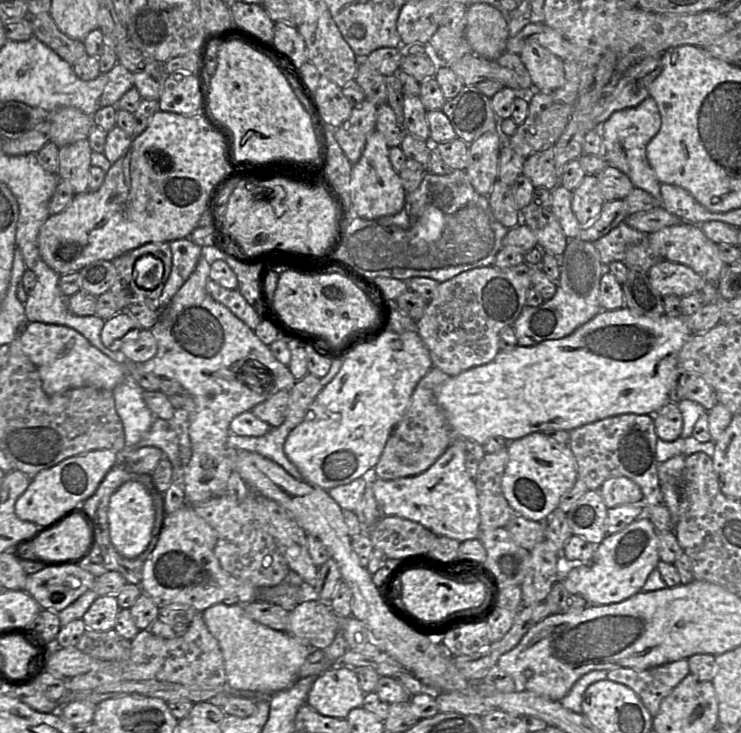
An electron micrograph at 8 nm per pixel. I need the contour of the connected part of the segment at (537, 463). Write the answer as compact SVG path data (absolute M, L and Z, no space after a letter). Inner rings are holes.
M534 432L523 438L509 441L507 451L509 460L501 482L504 497L516 514L536 522L547 520L558 508L562 496L578 479L577 462L569 444L559 443L542 432Z

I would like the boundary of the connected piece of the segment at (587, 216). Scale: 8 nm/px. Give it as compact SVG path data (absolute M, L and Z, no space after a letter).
M585 175L572 191L571 208L581 227L595 220L605 203L596 175Z

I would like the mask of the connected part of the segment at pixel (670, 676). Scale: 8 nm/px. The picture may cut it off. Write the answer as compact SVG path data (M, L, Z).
M686 659L670 662L647 670L618 668L607 672L607 679L631 688L641 699L652 717L662 700L690 673Z

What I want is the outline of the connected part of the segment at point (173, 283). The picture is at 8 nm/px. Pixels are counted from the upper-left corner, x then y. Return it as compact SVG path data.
M190 238L173 240L169 244L172 251L172 269L159 299L159 312L170 303L202 257L202 247Z

